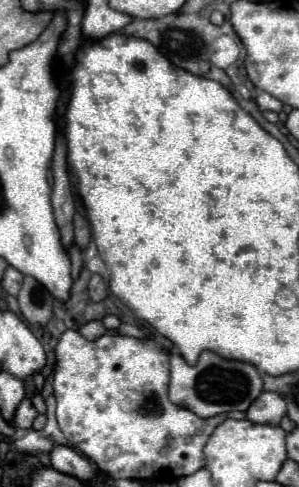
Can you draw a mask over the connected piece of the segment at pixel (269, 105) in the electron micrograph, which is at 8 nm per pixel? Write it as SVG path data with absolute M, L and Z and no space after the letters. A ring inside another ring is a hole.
M260 93L258 97L256 97L256 103L258 103L258 107L260 107L260 111L280 111L282 109L282 101L280 99L276 99L274 95L270 95L270 93Z

